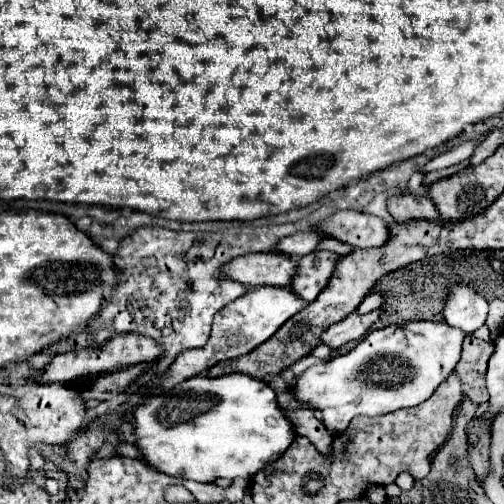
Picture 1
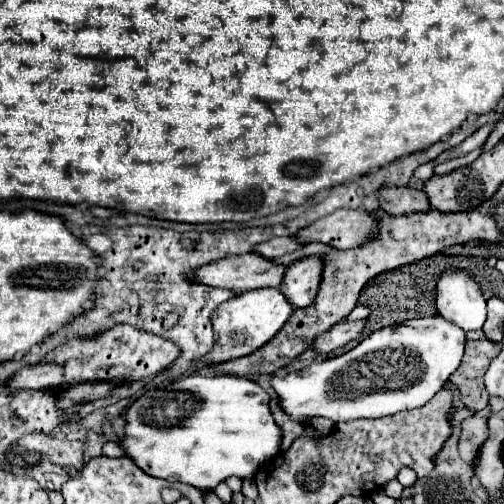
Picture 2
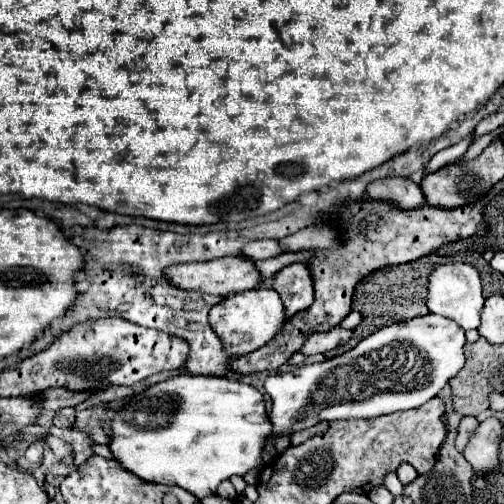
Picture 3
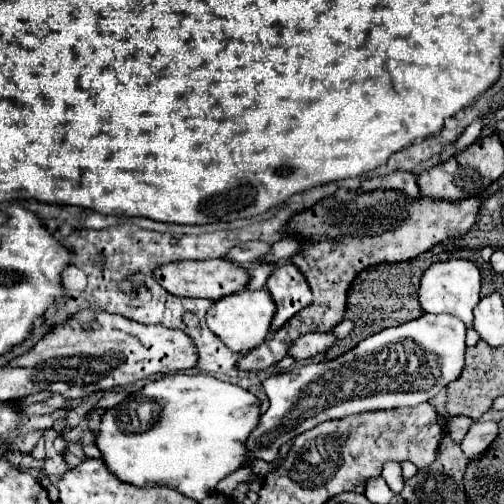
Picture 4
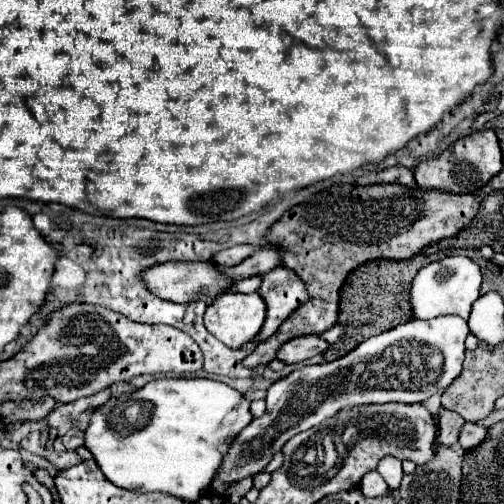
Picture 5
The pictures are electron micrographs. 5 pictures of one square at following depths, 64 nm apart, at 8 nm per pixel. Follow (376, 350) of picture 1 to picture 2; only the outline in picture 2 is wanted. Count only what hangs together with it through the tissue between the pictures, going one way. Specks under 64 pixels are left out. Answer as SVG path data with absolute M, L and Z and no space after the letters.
M442 316L414 318L406 324L394 324L372 332L356 348L352 348L342 356L328 358L322 362L312 362L310 366L298 372L290 372L282 378L272 376L270 386L278 394L280 408L298 424L308 424L318 416L330 418L332 422L348 422L358 418L382 418L402 410L424 406L458 370L464 354L464 342L466 342L464 330L444 320Z

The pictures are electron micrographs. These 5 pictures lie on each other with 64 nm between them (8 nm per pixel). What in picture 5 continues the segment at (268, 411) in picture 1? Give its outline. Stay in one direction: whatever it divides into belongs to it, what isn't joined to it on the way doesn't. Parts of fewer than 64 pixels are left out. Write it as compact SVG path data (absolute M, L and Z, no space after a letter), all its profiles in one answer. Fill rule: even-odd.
M162 378L152 380L144 388L122 394L120 398L108 398L102 406L98 406L90 424L84 430L84 446L92 452L98 468L118 488L134 490L134 492L164 492L182 500L198 500L208 490L212 476L216 476L216 468L220 466L220 458L228 452L228 444L232 444L234 436L240 428L248 426L252 420L250 400L246 400L234 388L206 378ZM130 404L140 406L140 418L132 426L126 420L126 408Z

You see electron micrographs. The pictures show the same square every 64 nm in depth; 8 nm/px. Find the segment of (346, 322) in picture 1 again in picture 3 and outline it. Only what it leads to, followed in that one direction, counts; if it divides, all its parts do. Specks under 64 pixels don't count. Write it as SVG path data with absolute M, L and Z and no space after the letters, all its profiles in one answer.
M336 326L330 332L314 332L312 336L306 338L306 342L302 344L302 348L298 352L302 352L304 356L312 356L312 354L324 354L340 344L344 344L348 338L352 336L350 330L344 330L340 326Z

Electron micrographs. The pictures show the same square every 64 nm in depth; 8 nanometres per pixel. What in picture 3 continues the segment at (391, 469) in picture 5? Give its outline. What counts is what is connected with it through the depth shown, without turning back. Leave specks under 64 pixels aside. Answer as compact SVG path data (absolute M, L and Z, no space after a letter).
M388 472L386 478L384 478L384 486L394 494L394 496L400 496L402 494L402 482L398 480L396 472Z

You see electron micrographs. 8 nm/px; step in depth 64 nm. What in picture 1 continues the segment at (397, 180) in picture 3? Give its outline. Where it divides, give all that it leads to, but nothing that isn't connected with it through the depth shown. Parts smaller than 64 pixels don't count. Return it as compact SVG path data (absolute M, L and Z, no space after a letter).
M404 192L400 196L390 196L386 206L388 206L390 216L396 222L408 222L408 220L416 220L416 218L440 220L436 206L432 204L432 200L426 194L418 196L418 194Z

